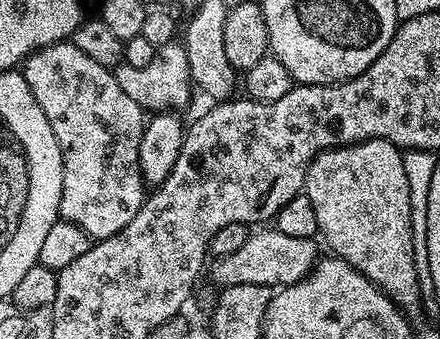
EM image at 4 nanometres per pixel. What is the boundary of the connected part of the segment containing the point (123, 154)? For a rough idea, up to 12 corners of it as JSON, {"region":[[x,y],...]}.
{"region":[[71,41],[23,74],[59,141],[93,241],[147,198],[146,112]]}

